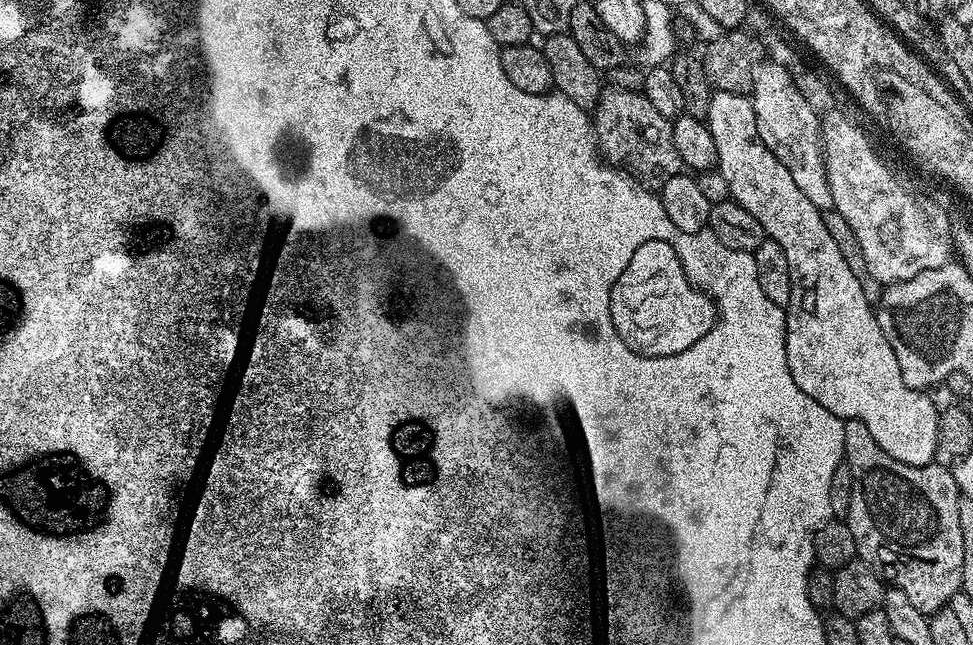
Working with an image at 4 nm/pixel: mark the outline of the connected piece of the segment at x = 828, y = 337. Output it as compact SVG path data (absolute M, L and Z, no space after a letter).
M721 92L718 96L718 112L720 108L720 128L718 127L718 143L720 146L720 163L718 170L728 183L728 194L746 210L758 218L765 237L782 246L788 263L790 274L790 302L786 306L784 321L786 322L786 358L790 366L790 374L794 378L797 389L806 394L814 402L826 406L831 415L845 420L860 420L870 430L874 442L886 450L898 462L906 462L910 466L926 466L936 458L936 443L940 429L940 412L934 401L928 397L927 391L906 386L906 378L902 378L902 370L898 368L898 358L886 342L886 334L882 334L882 326L878 326L876 308L862 294L862 286L858 286L858 278L846 266L846 258L842 258L842 250L830 238L830 230L826 230L824 213L817 210L814 202L798 190L794 178L790 178L790 170L782 166L782 162L772 153L772 149L760 137L758 122L754 114L754 106L747 95L735 96L733 92Z

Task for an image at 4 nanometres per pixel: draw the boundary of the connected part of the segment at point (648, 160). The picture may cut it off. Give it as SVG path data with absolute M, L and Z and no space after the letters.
M614 87L601 91L594 107L594 117L597 120L596 143L599 151L617 169L625 173L628 171L627 175L639 181L644 188L659 190L672 176L681 175L682 165L678 158L678 150L674 150L672 120L658 114L658 110L650 106L643 92Z

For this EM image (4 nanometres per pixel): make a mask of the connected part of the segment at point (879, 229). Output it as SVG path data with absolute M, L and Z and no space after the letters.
M832 111L827 113L822 120L822 143L824 145L824 165L826 166L826 178L830 182L832 194L832 208L854 230L858 238L858 246L862 246L863 256L868 256L868 264L871 264L870 272L876 273L881 280L896 280L900 277L912 276L920 268L928 268L928 265L940 264L944 260L945 245L940 243L936 236L932 235L931 229L924 223L923 216L916 211L916 205L912 204L908 197L904 196L896 184L892 184L884 168L880 167L865 144L864 137L856 128L841 119L841 116Z

